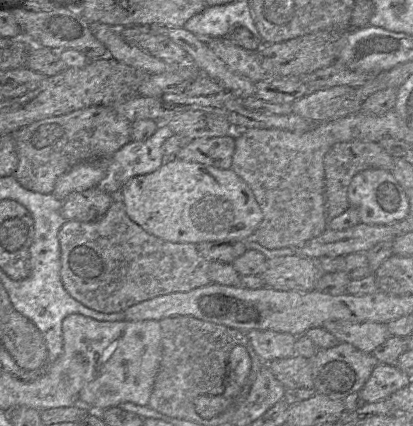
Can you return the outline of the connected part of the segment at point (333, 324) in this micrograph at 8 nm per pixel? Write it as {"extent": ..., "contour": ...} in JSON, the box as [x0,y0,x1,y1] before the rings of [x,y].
{"extent":[322,321,390,353],"contour":[[[329,321],[322,327],[334,335],[340,343],[349,343],[365,353],[372,353],[390,337],[387,324],[384,323]]]}

